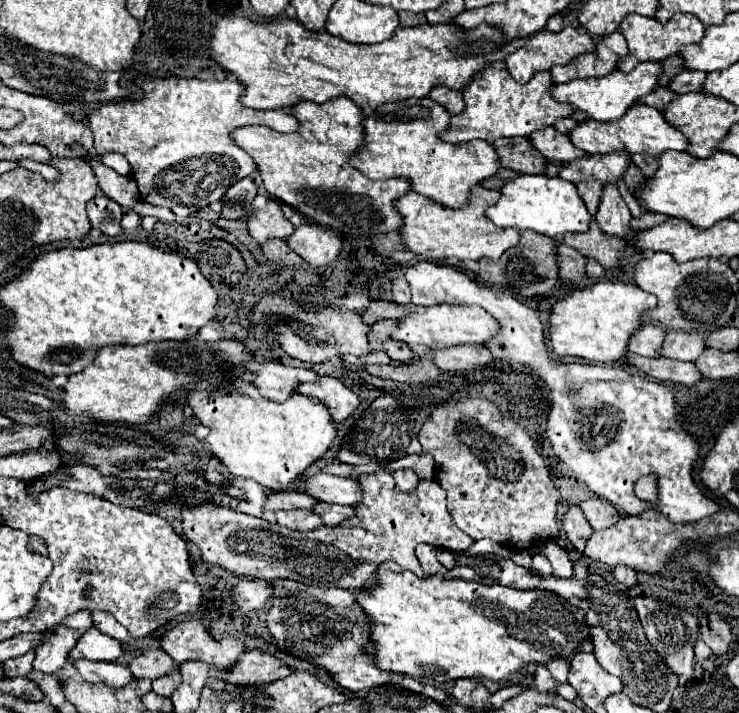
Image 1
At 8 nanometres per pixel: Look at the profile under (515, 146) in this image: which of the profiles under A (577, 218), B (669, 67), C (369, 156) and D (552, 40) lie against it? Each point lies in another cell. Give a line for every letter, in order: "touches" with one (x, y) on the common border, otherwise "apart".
A: touches (532, 174)
B: apart
C: touches (496, 154)
D: apart

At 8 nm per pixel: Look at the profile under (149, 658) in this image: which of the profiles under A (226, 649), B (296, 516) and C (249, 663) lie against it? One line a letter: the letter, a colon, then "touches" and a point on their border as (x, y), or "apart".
A: touches (166, 654)
B: apart
C: apart

